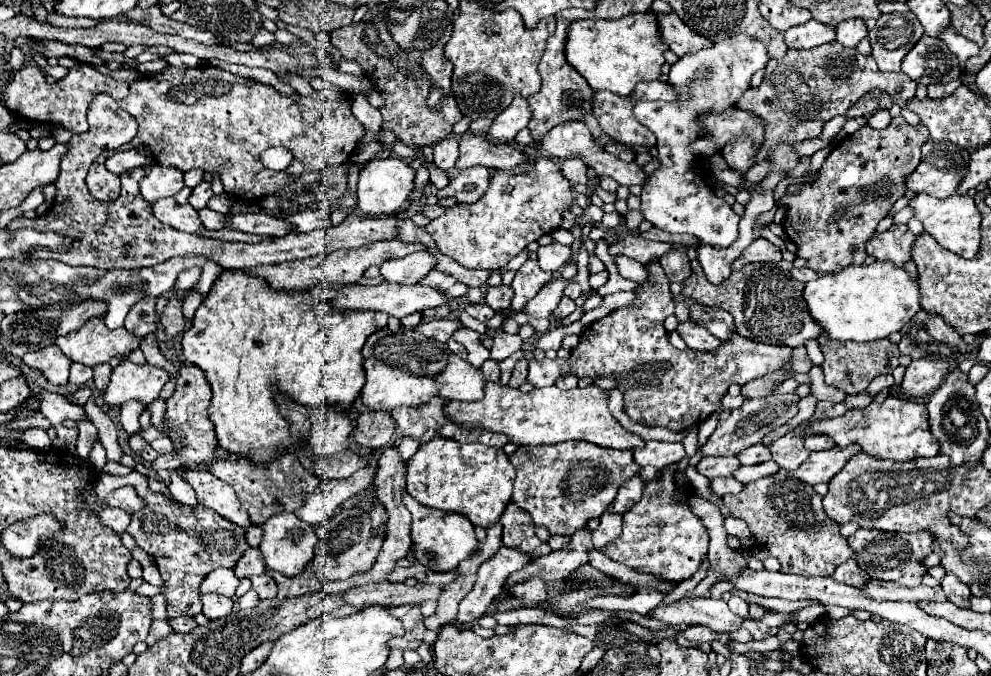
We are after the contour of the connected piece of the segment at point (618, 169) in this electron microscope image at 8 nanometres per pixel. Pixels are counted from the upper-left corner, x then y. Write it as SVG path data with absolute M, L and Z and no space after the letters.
M573 120L573 122L563 122L555 128L551 128L547 132L547 136L543 136L543 140L539 142L543 146L543 154L547 154L549 158L559 158L559 160L567 160L567 158L583 158L591 168L595 168L595 172L599 176L609 176L613 180L617 180L619 184L625 184L625 186L633 186L633 184L639 184L643 186L647 180L649 180L649 174L635 162L627 164L627 162L621 162L617 156L611 156L609 152L601 150L595 142L593 142L593 136L589 132L589 128L585 126L585 122L581 120Z

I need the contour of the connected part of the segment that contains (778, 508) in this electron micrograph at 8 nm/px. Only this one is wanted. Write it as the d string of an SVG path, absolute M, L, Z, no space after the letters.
M779 470L777 474L759 478L751 484L745 484L743 492L739 494L727 494L723 496L723 502L727 504L731 516L741 518L747 522L751 534L755 536L757 544L767 548L771 556L775 556L781 562L781 572L785 574L801 574L801 576L830 576L841 562L853 558L853 552L847 544L847 538L841 536L839 524L835 524L829 516L823 512L823 496L813 490L813 486L801 482L801 492L791 486L789 482L801 482L801 480L791 480L785 470Z

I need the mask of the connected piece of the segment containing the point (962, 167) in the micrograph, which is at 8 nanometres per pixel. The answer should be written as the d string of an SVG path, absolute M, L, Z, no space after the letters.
M925 142L925 158L917 170L907 176L907 190L925 192L935 198L947 198L955 194L957 184L967 172L969 152L957 144Z

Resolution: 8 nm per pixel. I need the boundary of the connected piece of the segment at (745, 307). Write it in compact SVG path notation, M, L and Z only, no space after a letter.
M693 260L691 266L693 266L693 276L683 282L683 294L691 296L699 304L709 304L709 306L727 310L735 318L735 328L741 336L755 340L755 342L763 342L763 344L795 348L803 346L807 338L817 338L821 334L819 324L815 324L813 316L809 316L807 312L807 302L803 300L803 284L797 282L789 270L781 270L777 264L771 264L771 262L747 264L743 270L731 272L731 276L723 284L713 286L709 280L705 280L705 272L699 268L697 260Z

